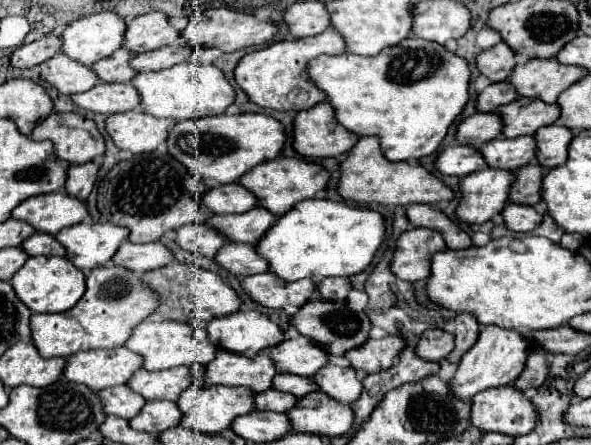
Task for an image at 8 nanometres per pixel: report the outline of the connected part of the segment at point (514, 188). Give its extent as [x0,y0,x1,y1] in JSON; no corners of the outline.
[509,162,545,206]

